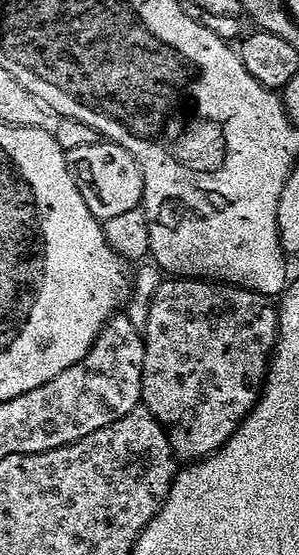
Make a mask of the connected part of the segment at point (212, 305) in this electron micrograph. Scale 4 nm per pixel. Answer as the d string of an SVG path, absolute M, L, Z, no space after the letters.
M165 279L157 288L153 300L149 302L149 318L143 330L145 339L145 358L143 359L143 391L141 400L144 408L155 415L157 422L163 426L169 436L173 452L185 463L204 461L205 458L227 444L237 433L237 429L245 422L247 415L257 406L261 392L265 389L265 377L269 374L269 362L273 355L273 348L277 345L277 332L279 331L279 309L274 298L264 297L255 291L238 289L235 285L214 283L204 279Z

